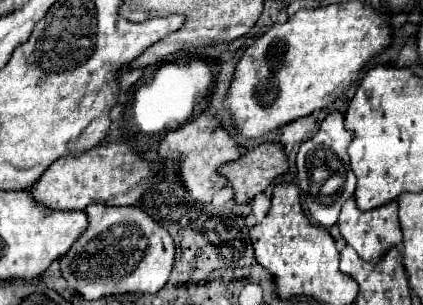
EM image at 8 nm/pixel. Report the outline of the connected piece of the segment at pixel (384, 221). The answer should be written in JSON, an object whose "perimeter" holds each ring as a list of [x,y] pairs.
{"perimeter":[[[350,197],[342,205],[338,227],[340,227],[340,233],[346,239],[346,243],[352,245],[356,249],[356,253],[366,261],[368,259],[378,261],[388,249],[398,247],[402,243],[402,229],[400,229],[400,221],[398,221],[398,203],[396,201],[384,203],[382,207],[376,207],[370,211],[360,211],[356,201]]]}

